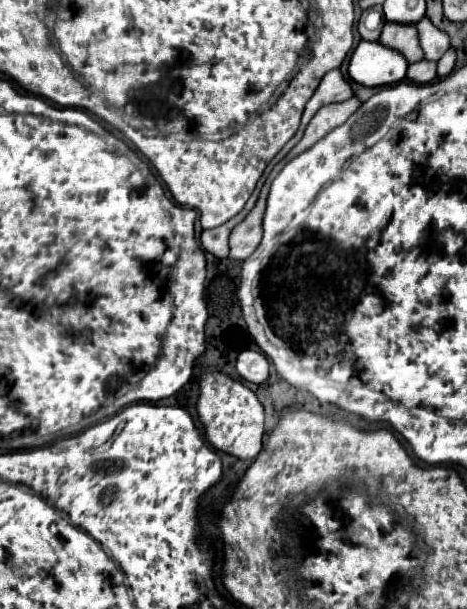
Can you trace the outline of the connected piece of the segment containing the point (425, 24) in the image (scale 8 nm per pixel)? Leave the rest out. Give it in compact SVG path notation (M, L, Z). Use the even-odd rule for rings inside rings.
M427 17L417 23L419 45L423 49L423 57L427 61L437 61L449 49L449 37L441 29L437 29Z

